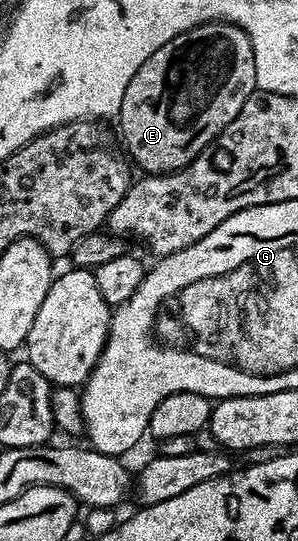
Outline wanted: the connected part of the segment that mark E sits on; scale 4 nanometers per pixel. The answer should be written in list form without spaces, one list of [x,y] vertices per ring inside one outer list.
[[[212,22],[198,24],[196,28],[190,28],[187,32],[177,34],[172,40],[165,42],[165,46],[161,46],[157,50],[157,54],[145,58],[145,62],[139,67],[137,74],[133,74],[129,86],[125,86],[125,98],[121,98],[121,110],[117,117],[117,123],[119,123],[120,130],[123,131],[123,144],[127,147],[126,155],[129,157],[130,163],[136,169],[139,167],[140,173],[152,176],[163,176],[166,172],[179,171],[189,162],[193,162],[193,158],[197,158],[197,154],[201,154],[201,150],[205,150],[205,146],[209,146],[209,142],[216,140],[221,134],[221,130],[225,130],[225,126],[229,126],[229,122],[233,122],[233,118],[237,118],[237,114],[241,114],[241,106],[245,106],[245,102],[254,91],[256,91],[255,59],[253,58],[251,40],[245,34],[245,30],[241,30],[236,24]]]

